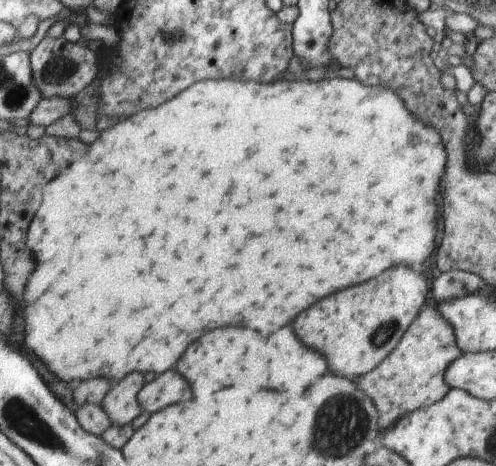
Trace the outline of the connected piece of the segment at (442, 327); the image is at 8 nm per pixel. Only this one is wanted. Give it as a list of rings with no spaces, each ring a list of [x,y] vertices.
[[[428,306],[375,369],[352,380],[374,402],[375,410],[379,410],[380,436],[387,425],[395,424],[405,414],[430,406],[445,396],[448,388],[443,382],[443,372],[447,364],[459,356],[462,352],[455,342],[453,328],[435,308]]]

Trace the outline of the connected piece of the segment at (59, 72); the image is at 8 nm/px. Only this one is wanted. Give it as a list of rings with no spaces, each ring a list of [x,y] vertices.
[[[44,37],[30,53],[34,83],[42,90],[44,98],[62,96],[73,98],[85,90],[97,74],[95,52],[81,43],[72,43],[64,37]]]

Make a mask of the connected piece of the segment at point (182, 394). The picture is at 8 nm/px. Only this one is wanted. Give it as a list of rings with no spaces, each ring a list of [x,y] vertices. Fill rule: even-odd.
[[[169,370],[146,384],[139,394],[139,403],[145,411],[153,414],[159,413],[175,402],[189,400],[189,398],[193,398],[193,390],[189,382],[181,374]]]

